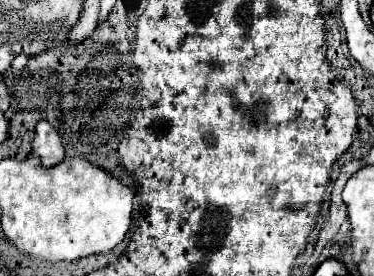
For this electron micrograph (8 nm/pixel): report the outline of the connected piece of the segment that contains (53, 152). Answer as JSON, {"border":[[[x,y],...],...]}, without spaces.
{"border":[[[41,119],[35,127],[35,139],[33,139],[33,151],[35,157],[41,159],[41,165],[53,167],[63,161],[63,145],[59,133],[51,127],[49,121]]]}

